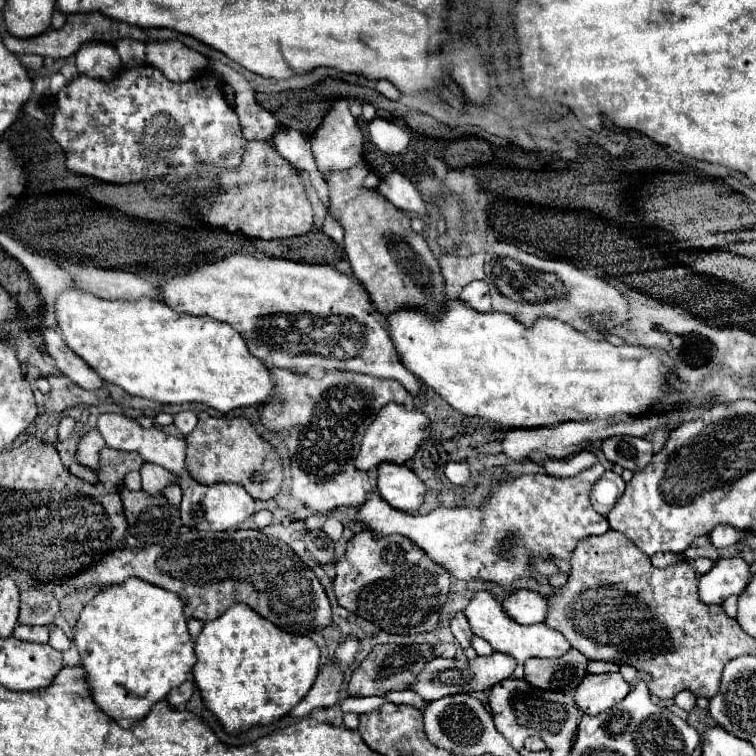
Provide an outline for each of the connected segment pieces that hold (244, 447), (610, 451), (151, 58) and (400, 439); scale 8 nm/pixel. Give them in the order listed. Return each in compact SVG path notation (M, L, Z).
M207 412L197 416L197 426L187 434L185 466L189 474L201 484L237 482L255 500L273 500L283 484L283 464L275 446L257 434L247 418L215 418Z
M611 436L603 442L601 450L607 460L633 472L645 468L653 456L651 442L635 436Z
M153 40L145 46L147 64L165 72L165 76L173 82L185 82L207 66L207 58L201 52L181 44L179 40Z
M387 404L375 422L367 428L365 438L361 442L359 456L355 460L355 466L359 470L369 470L373 466L379 466L381 462L395 462L405 464L409 458L415 456L417 448L431 436L431 424L427 422L427 416L421 410L407 410L401 404Z

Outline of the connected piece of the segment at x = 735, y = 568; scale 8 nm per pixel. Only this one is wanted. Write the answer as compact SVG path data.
M719 558L699 580L699 598L705 604L723 604L729 596L739 596L751 578L747 562L741 558Z

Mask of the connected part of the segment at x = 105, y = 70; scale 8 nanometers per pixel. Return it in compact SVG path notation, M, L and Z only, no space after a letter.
M83 44L75 54L77 70L97 80L111 80L122 69L121 58L111 44Z

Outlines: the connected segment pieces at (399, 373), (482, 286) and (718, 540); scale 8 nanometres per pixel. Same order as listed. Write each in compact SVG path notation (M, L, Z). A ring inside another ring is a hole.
M231 254L227 258L221 258L213 264L201 264L201 266L195 266L195 268L189 268L187 272L181 272L181 274L175 274L173 280L159 280L159 300L163 304L167 304L169 308L175 308L179 312L189 312L189 314L195 314L195 316L211 316L213 320L219 320L219 322L227 322L231 324L231 328L235 328L235 332L239 332L243 336L243 340L247 342L247 348L249 352L257 358L257 360L263 360L263 364L267 366L277 366L277 368L283 368L283 370L289 370L289 372L301 372L305 374L307 370L311 368L325 368L325 370L341 370L341 372L359 372L359 374L367 374L367 376L377 376L377 378L395 378L399 380L415 398L419 400L425 400L425 392L419 384L419 380L407 372L407 368L397 360L397 352L391 344L391 338L389 334L385 332L383 324L381 324L381 318L377 316L377 312L373 310L373 302L367 294L367 290L361 286L359 280L355 280L353 276L349 274L341 274L337 272L331 264L297 264L297 262L291 262L291 260L285 260L285 258L255 258L255 256L245 256L245 254ZM267 316L293 316L297 320L281 320L281 324L265 324L263 318Z
M485 280L467 284L459 296L471 308L475 308L479 312L491 312L491 294L489 294L489 288L487 288L487 282Z
M721 524L721 526L717 526L709 536L711 536L711 542L713 542L715 548L727 548L727 546L737 544L737 542L743 540L743 538L749 538L751 534L745 532L745 530L733 528L733 526L729 526L729 524Z

